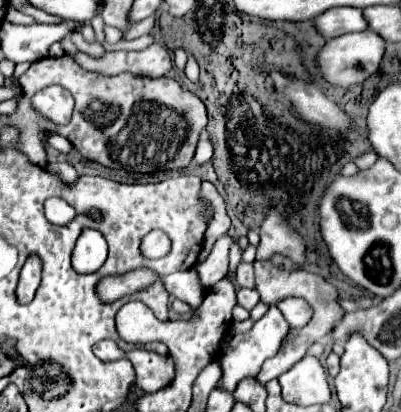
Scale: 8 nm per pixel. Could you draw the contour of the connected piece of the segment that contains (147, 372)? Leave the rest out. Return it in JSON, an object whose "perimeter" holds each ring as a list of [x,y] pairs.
{"perimeter":[[[131,350],[127,352],[127,358],[135,364],[135,374],[139,376],[137,388],[147,394],[169,386],[175,376],[171,356],[157,356],[155,352],[147,350]]]}

